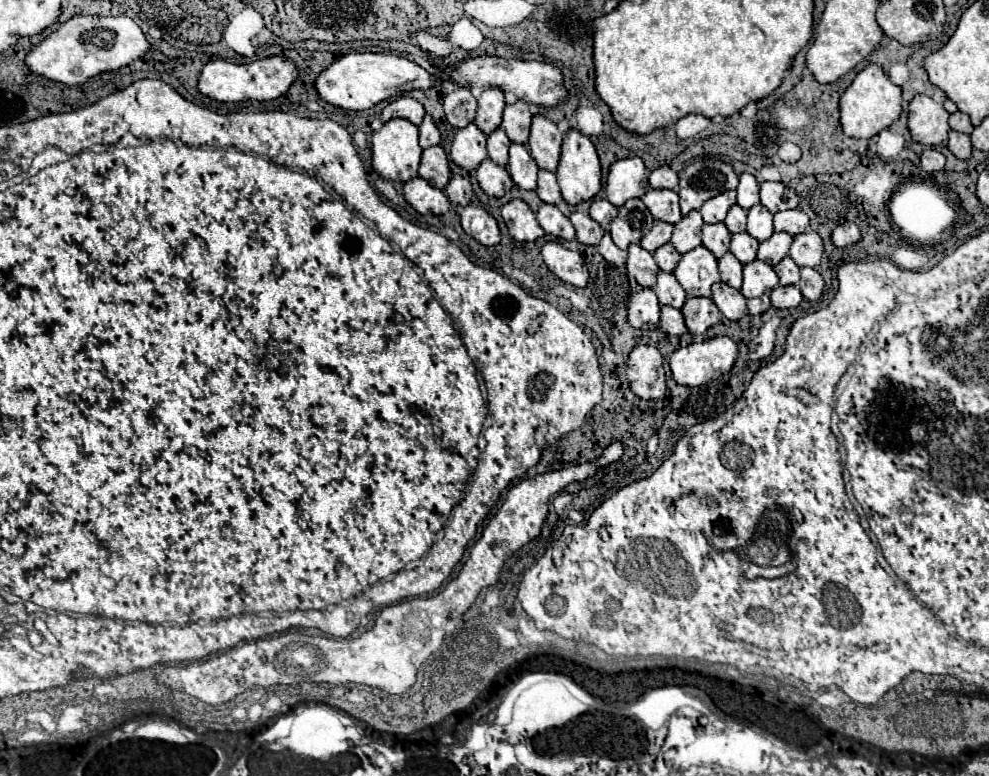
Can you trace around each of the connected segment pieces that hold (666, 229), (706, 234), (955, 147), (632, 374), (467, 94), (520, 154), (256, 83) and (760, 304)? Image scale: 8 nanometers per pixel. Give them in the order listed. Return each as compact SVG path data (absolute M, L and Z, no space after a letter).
M655 221L653 229L641 239L641 247L647 251L655 251L657 247L665 245L671 239L673 233L673 225L665 223L665 221Z
M711 223L703 225L703 245L719 259L729 251L731 233L725 227L725 223Z
M949 131L947 147L949 147L951 153L953 153L955 157L959 157L959 159L969 159L969 157L971 157L971 151L973 151L971 137L965 135L965 133L959 133L959 131Z
M637 345L627 361L631 391L641 399L661 399L665 395L663 355L657 347Z
M461 87L449 95L445 95L443 99L443 109L445 109L445 117L447 121L461 129L465 125L469 125L475 119L475 109L477 109L477 99L473 97L473 93L467 87Z
M511 143L509 147L509 163L507 171L511 173L511 179L523 187L523 189L535 189L537 187L537 163L531 157L527 145L523 143Z
M273 55L261 61L253 61L247 65L237 65L225 59L213 59L203 67L199 77L199 91L215 101L239 103L239 101L271 101L287 93L287 89L299 77L297 65L283 55Z
M767 295L747 299L747 309L749 309L751 315L759 315L759 313L763 313L769 305L771 305L771 303L769 303L769 297L767 297Z

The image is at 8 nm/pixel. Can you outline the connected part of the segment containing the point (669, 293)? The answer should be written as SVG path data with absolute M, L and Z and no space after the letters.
M665 271L657 273L655 293L657 293L661 305L673 305L677 309L681 309L681 305L687 299L685 289L679 285L679 281L675 279L675 275L673 273L665 273Z

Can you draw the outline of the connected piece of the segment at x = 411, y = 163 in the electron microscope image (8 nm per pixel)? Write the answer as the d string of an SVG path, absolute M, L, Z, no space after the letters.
M391 119L383 123L371 137L373 169L391 181L409 181L417 177L421 161L419 129L407 119Z

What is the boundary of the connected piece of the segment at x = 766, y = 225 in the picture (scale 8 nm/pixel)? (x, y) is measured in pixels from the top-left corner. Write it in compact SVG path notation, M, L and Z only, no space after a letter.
M753 205L747 211L747 233L757 241L765 241L773 235L773 215L765 205Z

